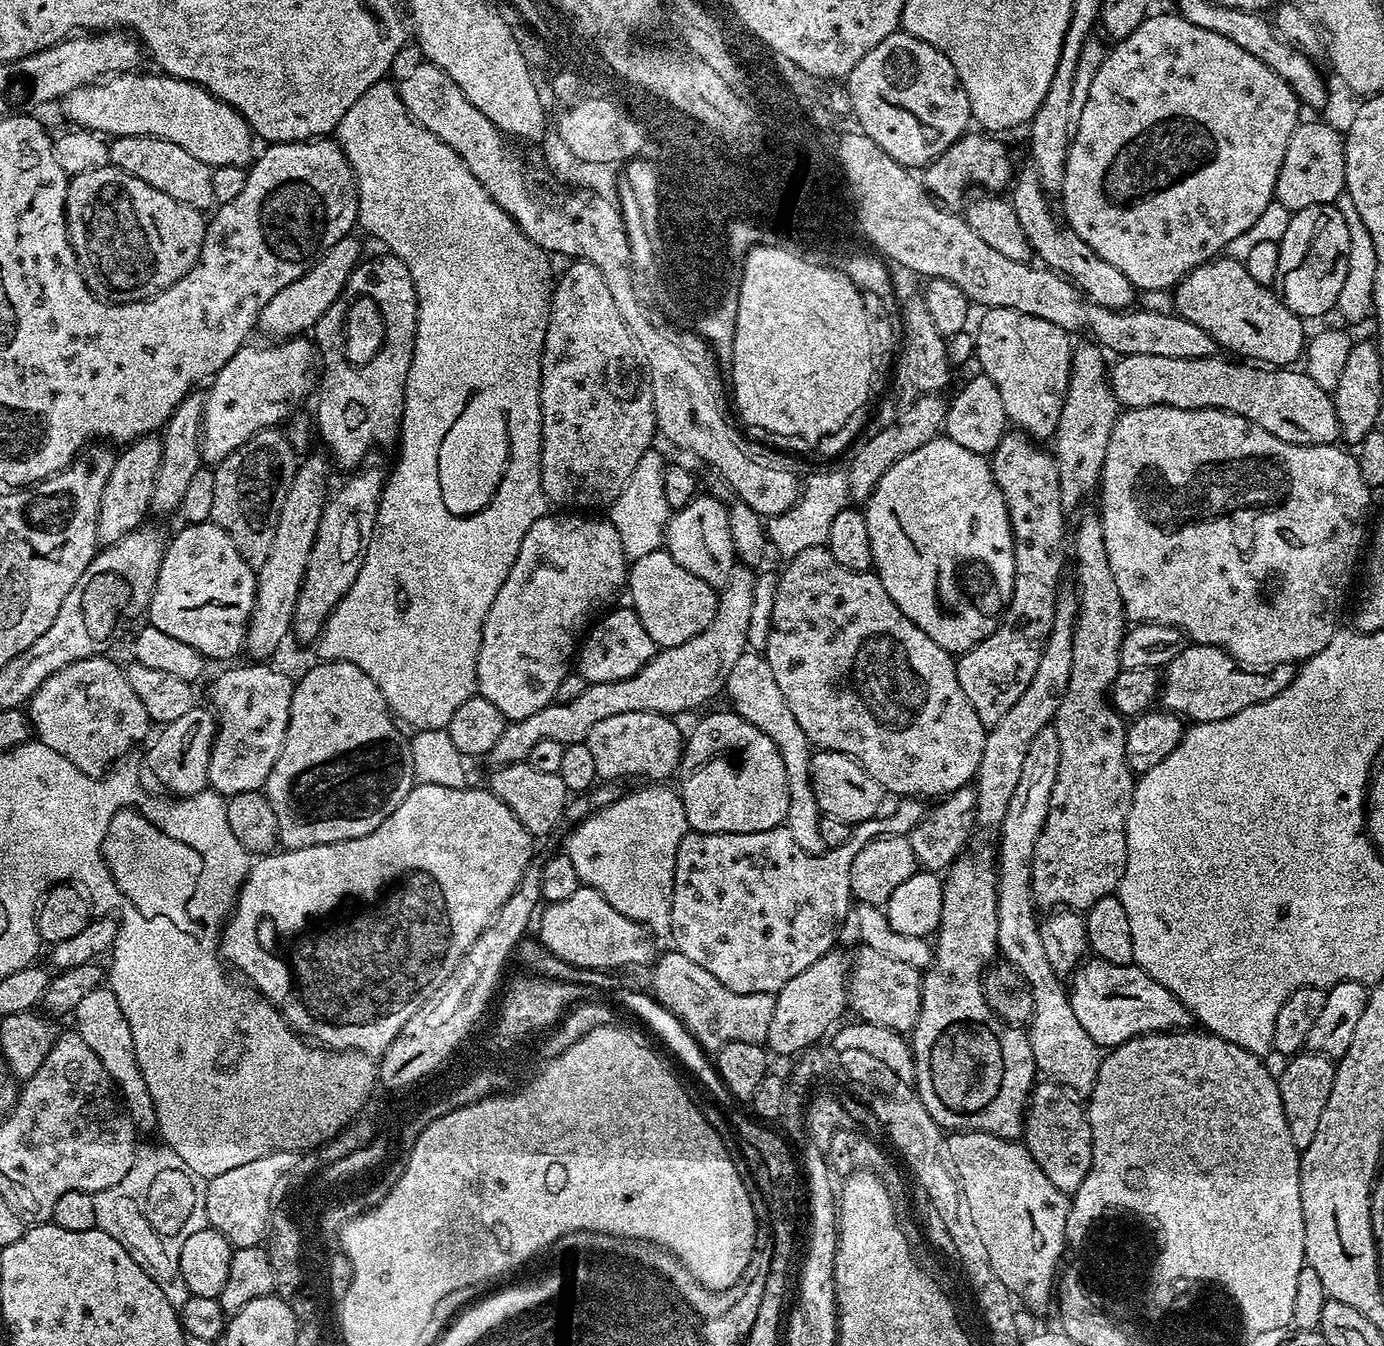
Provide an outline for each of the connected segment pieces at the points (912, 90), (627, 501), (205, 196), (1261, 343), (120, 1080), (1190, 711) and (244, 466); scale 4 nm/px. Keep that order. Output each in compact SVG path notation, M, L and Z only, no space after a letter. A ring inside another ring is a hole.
M903 30L890 34L890 38L882 38L882 42L878 42L878 46L874 46L874 50L870 50L854 70L850 70L846 84L848 104L860 123L857 124L859 131L878 142L894 162L909 170L923 169L938 159L955 140L969 131L973 123L966 90L962 90L958 74L954 66L950 66L950 58L930 46L930 42L922 42Z
M656 450L642 454L642 458L638 458L638 466L634 466L634 474L630 474L626 486L622 486L622 494L618 494L616 501L607 509L607 519L612 521L614 530L618 530L622 550L629 561L642 558L642 554L661 551L670 515L664 489L665 467L666 460Z
M126 134L115 137L108 146L108 163L111 167L146 182L146 186L154 186L154 190L162 190L162 194L170 194L170 198L186 202L186 206L194 206L201 210L213 207L213 168L206 162L198 162L198 158L182 150L182 146L166 142L166 138L154 138L150 134Z
M1217 258L1200 264L1176 285L1174 295L1175 311L1194 326L1202 326L1233 357L1264 366L1292 366L1304 355L1305 321L1295 316L1272 288L1254 282L1241 261Z
M101 986L90 990L90 994L86 994L82 1002L78 1002L71 1019L76 1020L74 1030L80 1035L82 1042L86 1042L86 1046L90 1046L94 1054L98 1054L98 1062L102 1062L106 1074L111 1078L133 1125L141 1133L153 1131L156 1128L154 1098L150 1098L150 1090L146 1086L144 1075L140 1072L140 1063L136 1060L134 1050L134 1038L130 1034L126 1014L122 1014L122 1006L118 1006L118 998L114 998L111 988Z
M1189 643L1170 661L1162 672L1162 687L1158 693L1163 707L1188 722L1205 724L1222 718L1234 718L1246 706L1254 706L1282 694L1296 677L1296 668L1280 664L1267 670L1241 666L1233 656L1218 646Z
M276 426L254 434L246 443L238 446L234 454L215 465L211 523L230 534L230 542L234 542L238 554L242 554L253 570L259 570L262 562L266 562L266 554L270 554L278 514L282 514L282 502L286 502L286 494L294 482L297 467L297 449Z

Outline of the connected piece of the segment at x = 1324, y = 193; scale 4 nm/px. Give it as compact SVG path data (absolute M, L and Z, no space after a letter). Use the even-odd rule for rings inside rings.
M1305 119L1297 123L1294 134L1286 146L1286 158L1282 158L1282 170L1278 170L1275 199L1290 211L1297 212L1306 206L1335 204L1338 197L1345 195L1346 158L1344 136L1328 124Z

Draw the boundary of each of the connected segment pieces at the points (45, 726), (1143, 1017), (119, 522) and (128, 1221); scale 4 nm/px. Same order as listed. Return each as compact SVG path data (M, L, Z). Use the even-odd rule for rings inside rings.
M104 654L91 656L50 674L26 705L26 715L35 739L50 746L54 754L62 754L66 762L74 762L82 774L93 778L105 775L117 763L115 760L126 755L150 729L146 706L142 706L138 694L134 694L130 687L127 671L108 658Z
M1099 958L1085 959L1070 977L1068 1001L1082 1030L1104 1050L1117 1048L1136 1036L1188 1030L1194 1024L1194 1014L1188 1005L1170 994L1166 986L1154 982L1135 962L1115 964Z
M153 434L150 436L137 436L131 444L123 449L121 456L117 455L112 461L112 469L106 478L106 486L102 486L102 498L98 506L96 519L96 535L101 545L116 544L126 534L141 527L145 523L144 515L150 512L150 494L154 494L154 474L158 474L158 462L162 458L161 437Z
M137 1146L130 1158L130 1166L126 1166L126 1170L122 1170L122 1174L114 1178L114 1182L92 1192L95 1227L110 1234L114 1242L122 1245L126 1254L130 1254L130 1258L138 1266L138 1270L142 1270L142 1274L146 1274L146 1278L150 1278L158 1286L162 1298L166 1298L166 1306L179 1310L186 1302L190 1291L180 1270L180 1247L195 1228L205 1223L204 1186L206 1180L200 1173L187 1168L178 1158L178 1154L174 1154L172 1148L159 1147Z

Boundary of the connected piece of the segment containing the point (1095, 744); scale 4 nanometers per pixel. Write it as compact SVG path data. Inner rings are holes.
M1092 510L1092 512L1086 513L1081 518L1080 525L1076 528L1076 537L1073 540L1071 537L1070 548L1071 551L1072 548L1076 551L1077 586L1075 585L1075 587L1078 589L1080 612L1076 616L1076 625L1074 626L1074 642L1072 643L1074 660L1070 670L1070 686L1062 698L1062 706L1058 706L1054 721L1054 727L1058 734L1058 742L1060 743L1058 774L1054 782L1054 790L1050 794L1050 810L1046 814L1046 826L1042 826L1042 834L1038 834L1038 842L1034 846L1034 854L1032 855L1032 898L1044 910L1051 909L1053 906L1059 906L1064 910L1087 910L1090 906L1094 906L1094 902L1098 902L1098 898L1111 896L1119 889L1120 879L1126 870L1126 854L1128 853L1128 847L1126 846L1126 822L1128 821L1128 811L1132 805L1132 795L1136 789L1134 773L1131 766L1126 762L1126 750L1124 749L1126 720L1110 703L1112 683L1117 674L1122 670L1120 666L1120 647L1122 646L1122 638L1126 631L1126 617L1122 594L1118 594L1118 586L1114 583L1114 574L1110 570L1110 558L1106 558L1106 542L1102 534L1102 522L1100 521L1099 511Z

